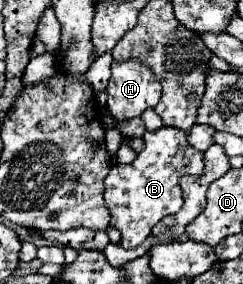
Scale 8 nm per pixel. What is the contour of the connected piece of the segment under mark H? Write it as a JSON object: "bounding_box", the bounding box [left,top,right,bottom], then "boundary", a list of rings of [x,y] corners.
{"bounding_box":[107,59,161,119],"boundary":[[[139,59],[113,61],[107,85],[107,107],[115,119],[139,117],[147,107],[155,107],[161,97],[161,81]]]}

